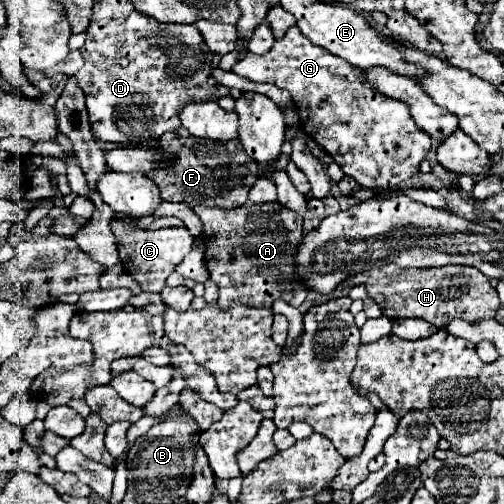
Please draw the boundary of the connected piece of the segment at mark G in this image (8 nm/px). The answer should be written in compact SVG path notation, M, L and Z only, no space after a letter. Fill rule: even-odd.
M296 26L290 28L280 40L276 40L266 54L260 56L246 52L244 58L232 66L232 72L252 82L272 82L278 88L288 90L300 114L300 128L334 158L346 176L354 178L362 188L384 192L396 190L402 182L410 180L418 172L420 162L426 158L432 146L432 138L416 126L404 102L370 90L368 84L362 84L362 74L354 72L354 66L348 66L348 62L342 58L336 58L334 54L328 54L328 50L308 42L300 30L296 30Z

